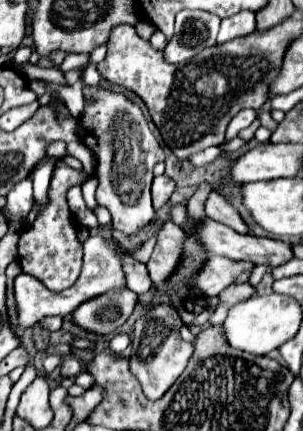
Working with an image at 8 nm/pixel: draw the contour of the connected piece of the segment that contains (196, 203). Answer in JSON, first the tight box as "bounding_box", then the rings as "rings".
{"bounding_box":[188,185,212,221],"rings":[[[200,185],[200,187],[196,189],[196,193],[190,197],[190,201],[188,201],[188,211],[190,211],[190,217],[194,217],[194,221],[202,221],[202,217],[206,217],[206,215],[204,215],[204,201],[206,201],[206,197],[208,197],[210,191],[212,191],[212,189],[210,189],[208,185]]]}

